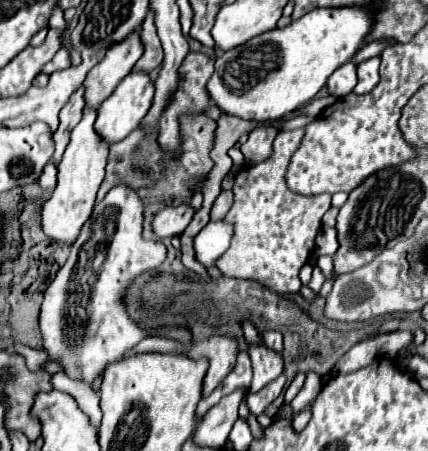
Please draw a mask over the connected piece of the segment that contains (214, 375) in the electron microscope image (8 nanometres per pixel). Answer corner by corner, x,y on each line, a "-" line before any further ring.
212,335
208,339
196,341
190,347
188,355
194,359
206,357
210,361
210,369
204,377
204,395
208,395
234,369
234,361
238,355
238,341
232,335

